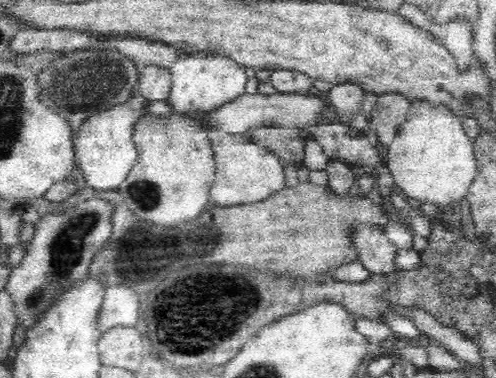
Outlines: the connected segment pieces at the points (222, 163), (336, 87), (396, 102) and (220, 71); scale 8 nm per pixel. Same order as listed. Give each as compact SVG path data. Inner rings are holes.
M212 128L208 136L212 147L213 164L215 164L215 179L209 194L209 201L214 202L214 206L258 202L284 187L284 168L277 156L274 156L269 149L256 144L246 133L229 133Z
M346 81L338 84L333 84L328 95L330 102L334 107L336 107L336 111L338 111L338 116L343 118L340 122L350 122L352 114L354 112L360 111L364 91L365 90L362 88L362 86L356 82Z
M392 91L378 95L370 120L370 126L375 127L377 140L384 146L395 135L397 126L405 121L411 105L410 95L400 91Z
M182 52L181 60L169 70L171 87L165 98L169 110L181 118L200 123L204 128L207 128L205 120L212 112L216 112L245 93L245 82L250 73L236 62L222 56L186 59L186 55Z

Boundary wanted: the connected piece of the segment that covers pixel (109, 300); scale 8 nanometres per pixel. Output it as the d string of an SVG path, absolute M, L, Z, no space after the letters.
M126 284L110 285L100 308L100 329L114 325L140 326L140 298L138 292Z

